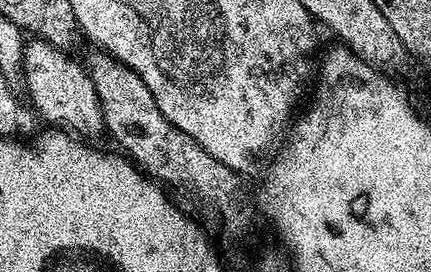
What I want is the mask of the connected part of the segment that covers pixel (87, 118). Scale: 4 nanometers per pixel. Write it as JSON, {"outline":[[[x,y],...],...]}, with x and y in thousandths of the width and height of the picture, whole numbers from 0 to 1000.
{"outline":[[[67,140],[56,165],[56,320],[65,364],[97,434],[130,474],[146,474],[197,518],[223,518],[244,493],[241,419],[204,279],[197,235],[160,191],[137,188],[104,143]]]}

